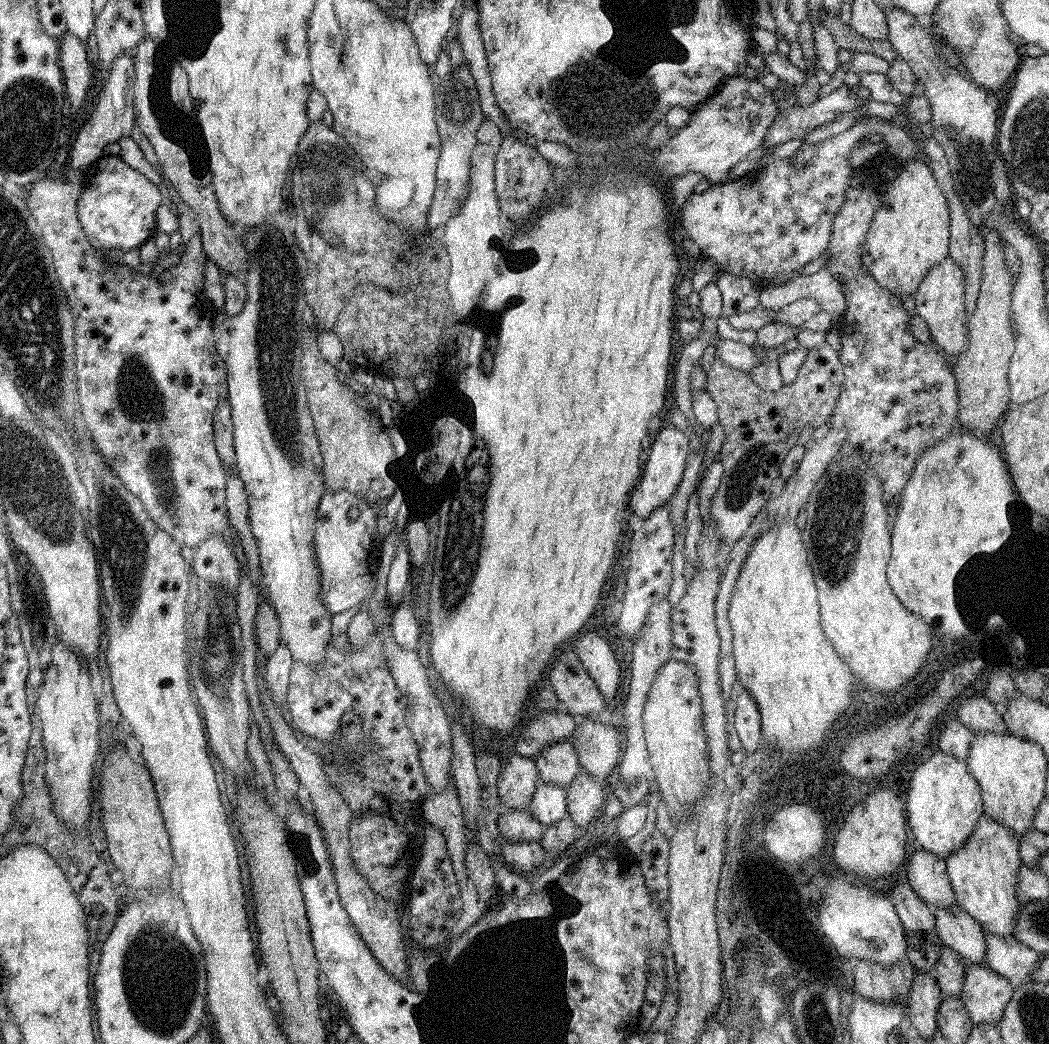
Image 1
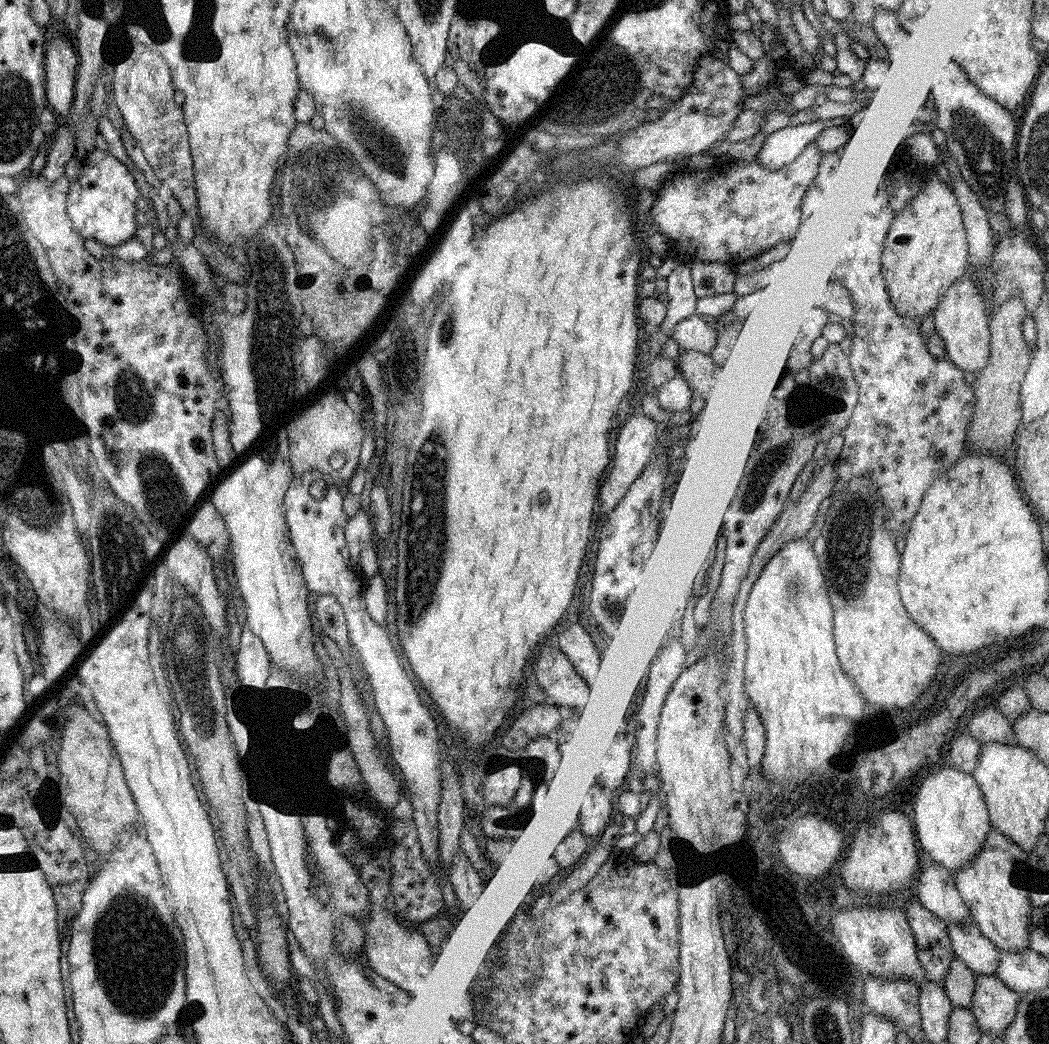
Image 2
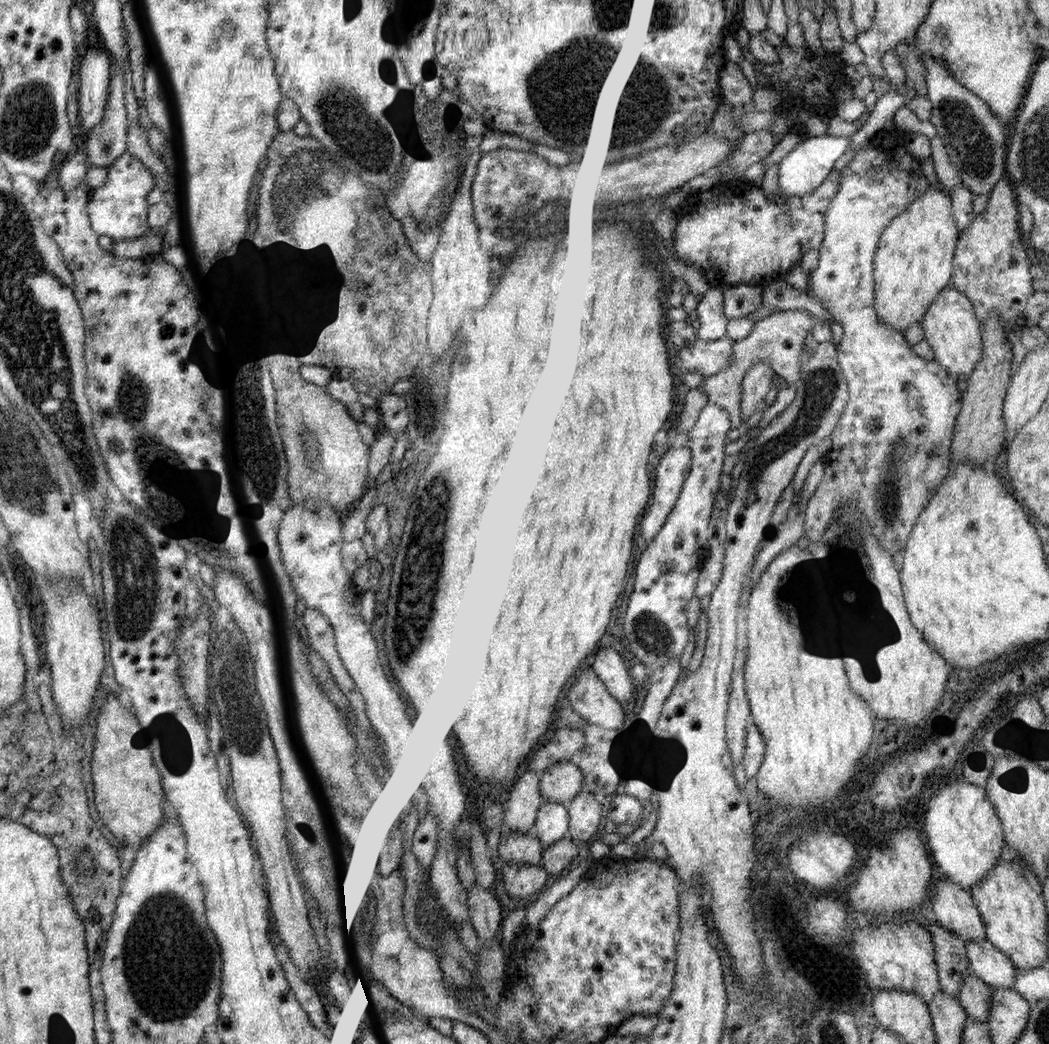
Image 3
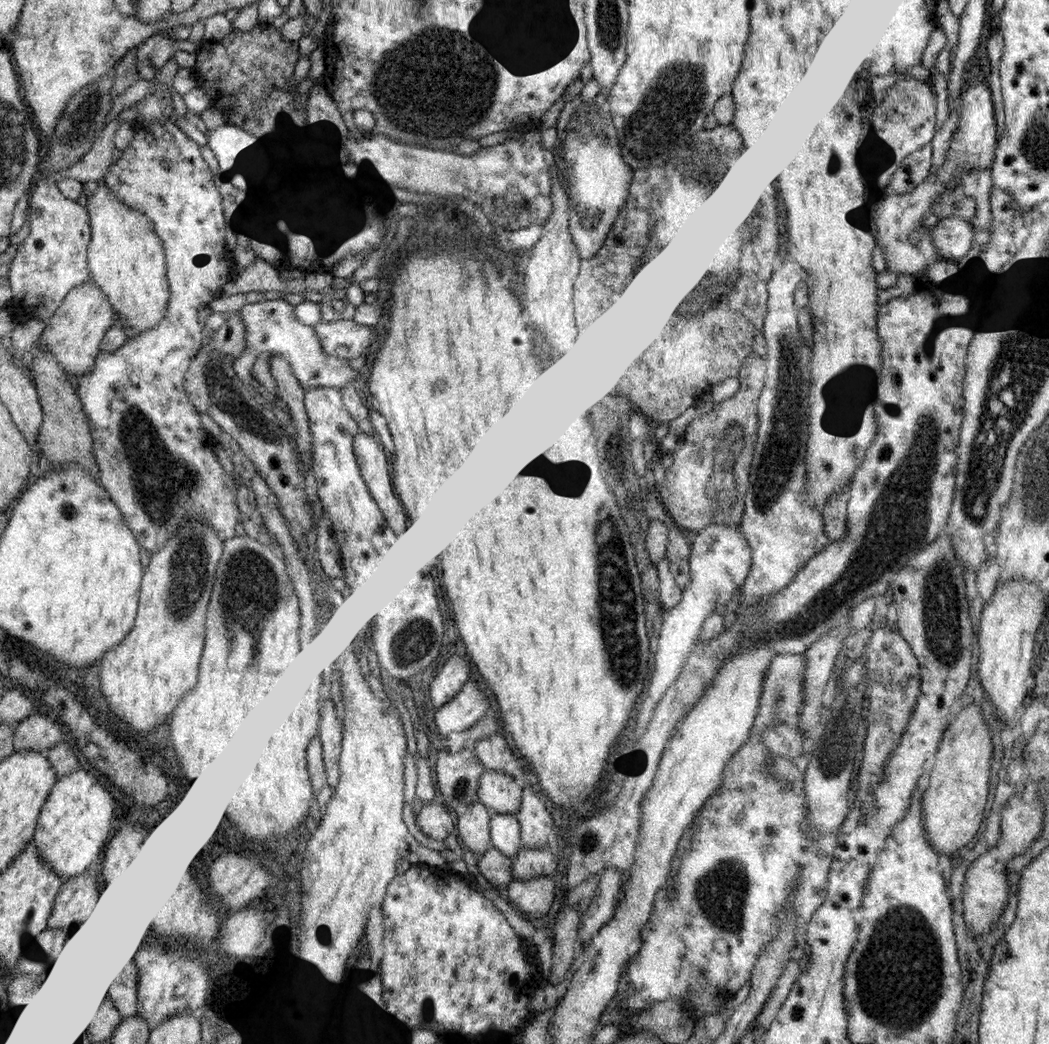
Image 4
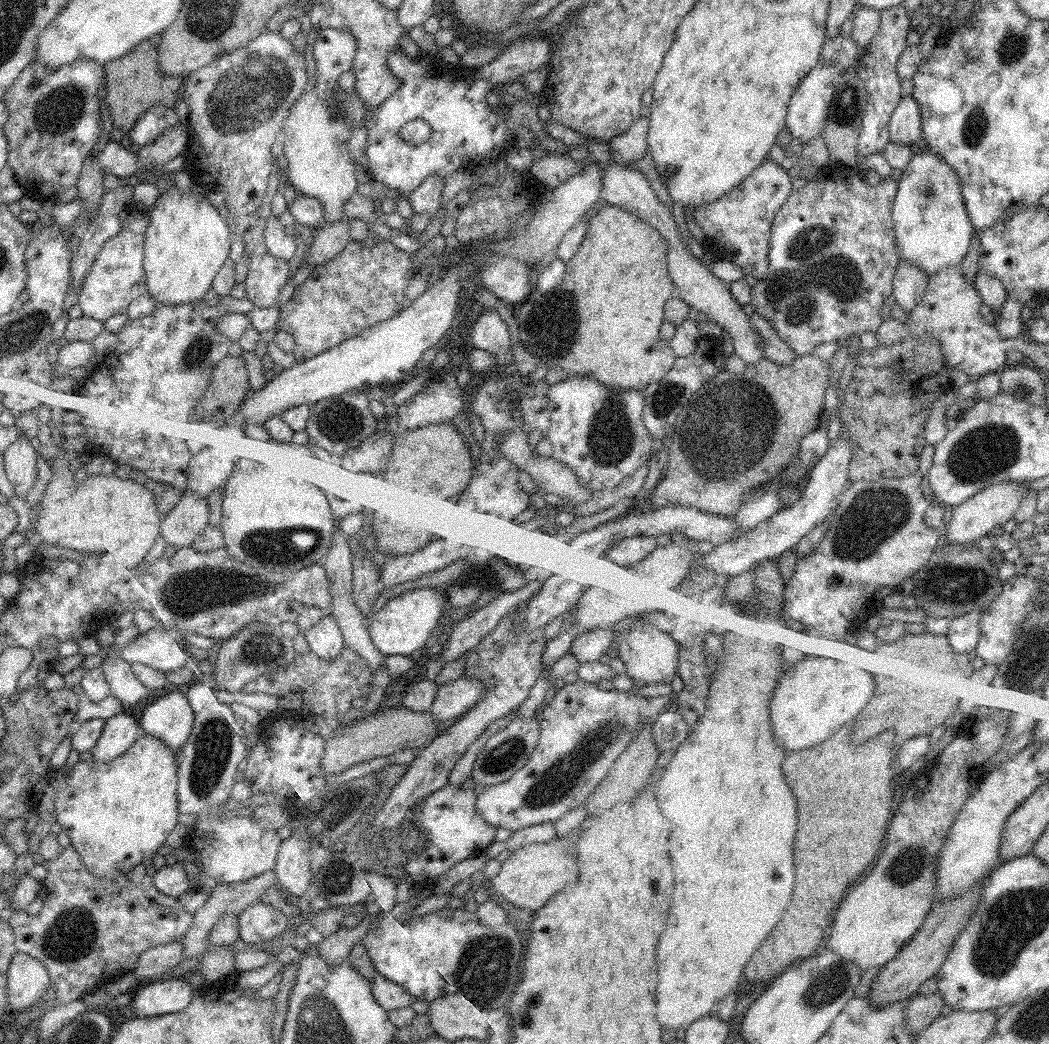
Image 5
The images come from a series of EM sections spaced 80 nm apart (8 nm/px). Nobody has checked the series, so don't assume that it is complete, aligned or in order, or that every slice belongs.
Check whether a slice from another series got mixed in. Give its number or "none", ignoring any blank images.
5

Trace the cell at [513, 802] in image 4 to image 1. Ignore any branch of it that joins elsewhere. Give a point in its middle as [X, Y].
[560, 765]

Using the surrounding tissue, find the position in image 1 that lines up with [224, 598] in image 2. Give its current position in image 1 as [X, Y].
[253, 617]

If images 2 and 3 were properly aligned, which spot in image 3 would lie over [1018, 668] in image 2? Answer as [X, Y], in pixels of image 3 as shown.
[1024, 671]

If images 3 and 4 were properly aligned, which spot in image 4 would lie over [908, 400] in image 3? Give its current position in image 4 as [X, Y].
[127, 383]

